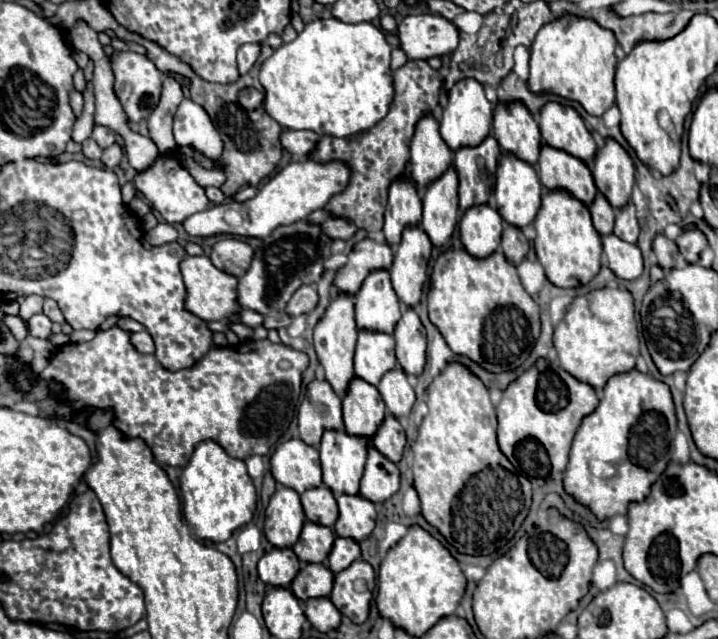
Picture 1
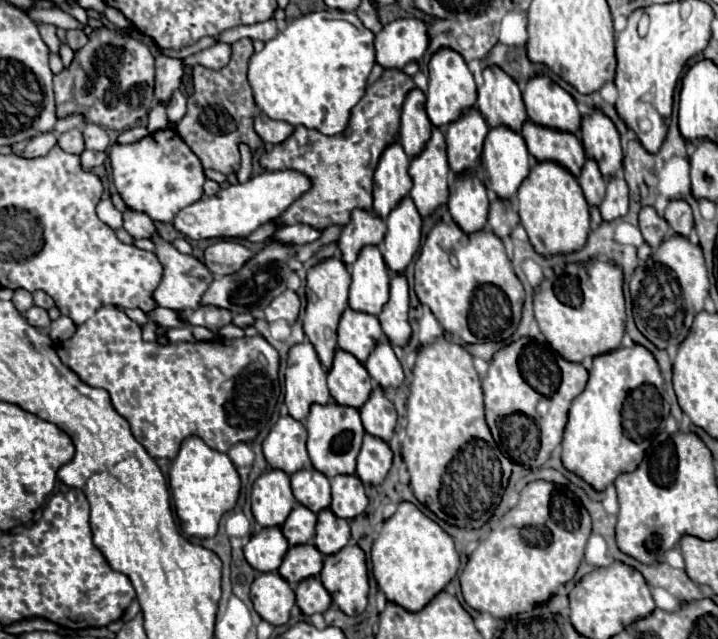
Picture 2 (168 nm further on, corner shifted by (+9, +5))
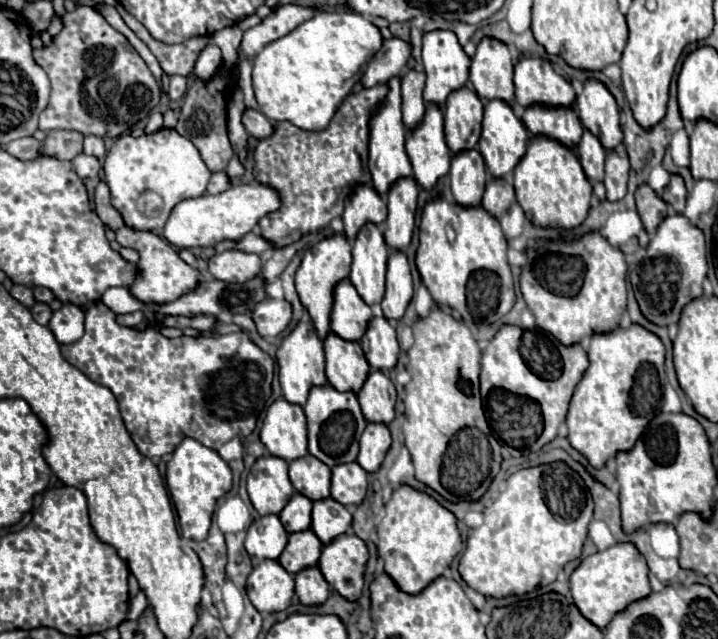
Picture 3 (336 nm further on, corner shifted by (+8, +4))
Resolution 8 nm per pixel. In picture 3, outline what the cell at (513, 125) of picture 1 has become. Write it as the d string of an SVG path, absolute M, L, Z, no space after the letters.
M482 39L470 65L470 81L480 99L502 99L514 107L514 61L508 45Z

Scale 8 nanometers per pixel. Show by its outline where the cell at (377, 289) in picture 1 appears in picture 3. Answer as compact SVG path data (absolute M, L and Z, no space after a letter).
M374 223L364 225L352 247L352 271L348 279L356 287L358 295L366 301L366 305L380 303L384 297L386 261L388 247L380 227Z

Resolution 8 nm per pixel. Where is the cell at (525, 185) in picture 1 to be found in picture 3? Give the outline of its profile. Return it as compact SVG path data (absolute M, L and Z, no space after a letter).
M494 99L484 107L484 121L482 121L482 135L478 141L478 151L482 153L486 167L492 177L506 177L510 175L518 161L522 161L526 153L526 145L530 141L530 133L524 123L514 115L512 107L506 101Z

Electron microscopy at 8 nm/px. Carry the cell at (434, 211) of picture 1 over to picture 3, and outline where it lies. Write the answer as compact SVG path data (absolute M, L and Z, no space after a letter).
M428 105L422 123L408 133L406 153L414 169L414 181L432 191L440 177L448 175L452 153L444 139L444 117L438 105Z

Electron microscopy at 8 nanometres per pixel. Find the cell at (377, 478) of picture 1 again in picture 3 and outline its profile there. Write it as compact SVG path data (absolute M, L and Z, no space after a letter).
M368 423L362 437L360 437L360 453L358 465L366 469L366 473L376 473L392 445L392 437L386 425L382 423Z

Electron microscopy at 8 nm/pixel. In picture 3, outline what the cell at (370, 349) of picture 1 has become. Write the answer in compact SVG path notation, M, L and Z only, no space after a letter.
M348 279L338 283L334 291L330 329L346 341L360 341L362 333L366 333L366 321L370 321L370 317L374 315L370 307L360 299L354 285Z

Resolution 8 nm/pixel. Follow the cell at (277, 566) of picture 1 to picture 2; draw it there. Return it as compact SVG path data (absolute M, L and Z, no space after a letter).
M269 526L253 534L245 544L243 552L247 562L259 572L275 572L281 566L281 560L289 548L289 542L281 534L281 528Z

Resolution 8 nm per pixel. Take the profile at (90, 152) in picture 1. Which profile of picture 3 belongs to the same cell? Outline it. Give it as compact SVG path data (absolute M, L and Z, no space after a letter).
M48 131L48 137L44 139L44 155L72 161L82 153L82 141L84 135L78 131Z

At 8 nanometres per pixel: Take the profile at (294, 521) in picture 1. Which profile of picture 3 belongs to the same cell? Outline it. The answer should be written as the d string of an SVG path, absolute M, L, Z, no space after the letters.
M272 455L260 457L248 475L248 495L250 495L254 509L260 515L270 515L270 513L278 515L286 507L286 501L290 501L290 497L294 495L294 487L288 479L288 463L280 457L272 457Z

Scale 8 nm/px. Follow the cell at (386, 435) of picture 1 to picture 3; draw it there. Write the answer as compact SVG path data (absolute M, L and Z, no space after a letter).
M372 371L364 387L358 391L358 401L368 423L390 425L394 419L396 389L394 383L380 371Z

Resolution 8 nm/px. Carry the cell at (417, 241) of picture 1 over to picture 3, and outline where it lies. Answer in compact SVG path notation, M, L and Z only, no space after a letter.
M398 179L388 191L388 217L382 223L382 233L392 251L402 251L410 245L416 221L418 185L414 179Z

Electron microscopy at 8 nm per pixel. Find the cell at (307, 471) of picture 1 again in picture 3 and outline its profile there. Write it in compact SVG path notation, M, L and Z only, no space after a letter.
M284 399L274 401L260 431L260 441L270 455L284 461L294 461L308 453L306 449L306 415L300 405L292 405Z

